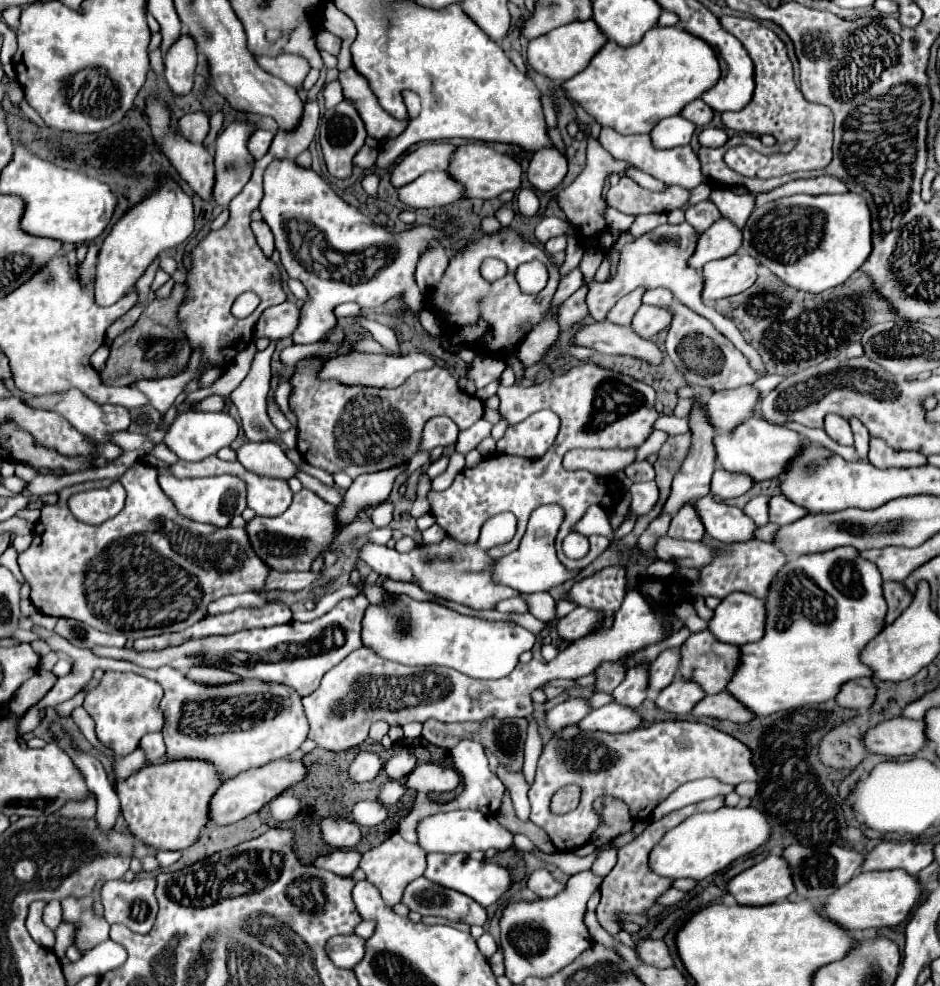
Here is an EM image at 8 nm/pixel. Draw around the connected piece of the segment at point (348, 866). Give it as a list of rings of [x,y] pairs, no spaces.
[[[333,850],[325,856],[315,858],[313,866],[319,866],[321,870],[329,870],[339,876],[349,876],[359,866],[361,854],[355,850]]]

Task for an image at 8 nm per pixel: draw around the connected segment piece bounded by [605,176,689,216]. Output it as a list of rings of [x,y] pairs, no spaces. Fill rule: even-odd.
[[[621,176],[619,184],[609,188],[607,204],[625,214],[649,214],[649,212],[671,212],[687,204],[689,192],[681,186],[669,186],[665,192],[651,192],[641,188],[629,176]]]

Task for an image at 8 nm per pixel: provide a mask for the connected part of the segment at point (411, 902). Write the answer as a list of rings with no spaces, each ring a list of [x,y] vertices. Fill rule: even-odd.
[[[423,876],[405,888],[401,902],[411,912],[419,912],[421,916],[441,916],[453,922],[479,924],[479,926],[483,926],[487,920],[485,908],[479,906],[473,898],[443,888],[439,884],[433,884]]]

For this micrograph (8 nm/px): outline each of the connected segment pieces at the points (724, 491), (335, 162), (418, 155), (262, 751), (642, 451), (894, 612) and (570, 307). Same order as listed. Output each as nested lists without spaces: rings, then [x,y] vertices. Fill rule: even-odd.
[[[715,470],[713,480],[711,480],[711,494],[727,500],[727,498],[737,498],[749,492],[751,486],[753,486],[753,480],[745,474],[731,474],[727,470]]]
[[[339,102],[339,106],[325,110],[319,120],[319,142],[327,162],[327,170],[335,178],[351,174],[351,158],[365,144],[365,126],[355,112],[353,102]]]
[[[449,142],[441,144],[419,144],[413,150],[409,150],[403,160],[393,166],[391,170],[391,184],[395,188],[401,188],[415,178],[419,178],[423,172],[429,170],[445,170],[455,146]]]
[[[35,626],[33,632],[45,640],[51,650],[65,652],[73,658],[73,668],[67,676],[59,678],[55,686],[47,692],[47,696],[35,706],[39,710],[57,706],[69,698],[73,698],[89,680],[95,668],[103,670],[117,670],[117,672],[135,672],[149,680],[155,680],[165,690],[161,700],[161,710],[165,714],[163,738],[167,744],[167,758],[165,760],[205,760],[211,762],[221,780],[233,778],[239,772],[249,768],[259,768],[267,762],[279,760],[295,752],[301,742],[307,738],[309,724],[303,714],[301,696],[277,682],[263,682],[263,680],[237,680],[229,684],[203,684],[187,678],[183,672],[163,666],[157,670],[141,668],[127,660],[113,660],[101,658],[91,654],[89,650],[81,650],[71,646],[65,638],[55,634],[53,630],[45,630]]]
[[[655,430],[655,432],[645,440],[645,444],[637,450],[637,460],[645,460],[649,454],[657,454],[667,438],[669,438],[667,432],[663,432],[663,430]]]
[[[885,582],[883,584],[883,596],[887,600],[885,624],[891,624],[913,600],[913,596],[907,590],[903,590],[901,582]]]
[[[587,286],[579,288],[569,300],[565,300],[559,306],[559,326],[561,326],[561,330],[581,324],[581,320],[589,314],[587,306],[585,306],[585,296],[587,296]]]

